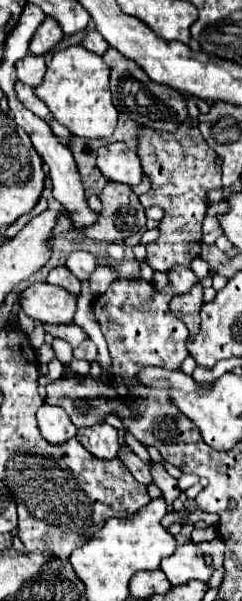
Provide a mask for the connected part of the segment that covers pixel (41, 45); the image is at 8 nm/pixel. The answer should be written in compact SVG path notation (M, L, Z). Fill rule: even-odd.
M46 19L42 21L42 27L38 27L38 31L34 33L34 39L30 41L30 51L34 55L44 55L48 53L58 41L62 41L64 33L62 29L58 27L58 21L56 19Z

